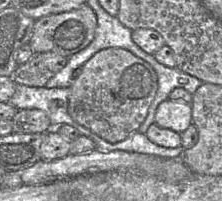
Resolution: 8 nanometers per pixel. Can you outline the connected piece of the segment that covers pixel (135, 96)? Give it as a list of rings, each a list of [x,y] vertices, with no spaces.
[[[106,48],[93,55],[75,78],[68,113],[77,123],[104,140],[116,143],[138,131],[158,90],[158,77],[146,61],[122,48]]]

